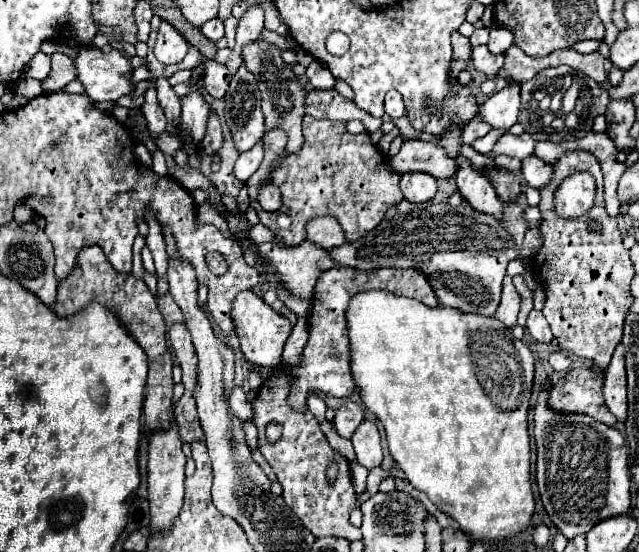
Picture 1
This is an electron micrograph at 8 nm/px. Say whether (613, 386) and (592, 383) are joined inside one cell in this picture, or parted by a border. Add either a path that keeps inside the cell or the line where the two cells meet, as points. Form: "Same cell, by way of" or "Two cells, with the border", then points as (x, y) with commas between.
Two cells, with the border (603, 373), (604, 382), (602, 393), (604, 396), (604, 401), (607, 405), (607, 408), (609, 408), (609, 410), (617, 417), (618, 421)

